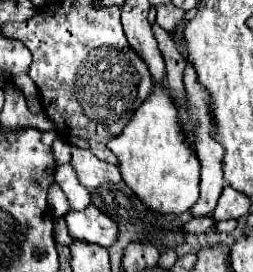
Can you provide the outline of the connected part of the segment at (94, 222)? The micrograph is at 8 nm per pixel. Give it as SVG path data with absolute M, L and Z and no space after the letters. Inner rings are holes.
M89 204L81 212L71 210L65 220L69 226L69 234L77 240L93 242L103 248L109 248L117 240L117 224L113 224L113 220L109 220L109 216L105 216L93 204Z

